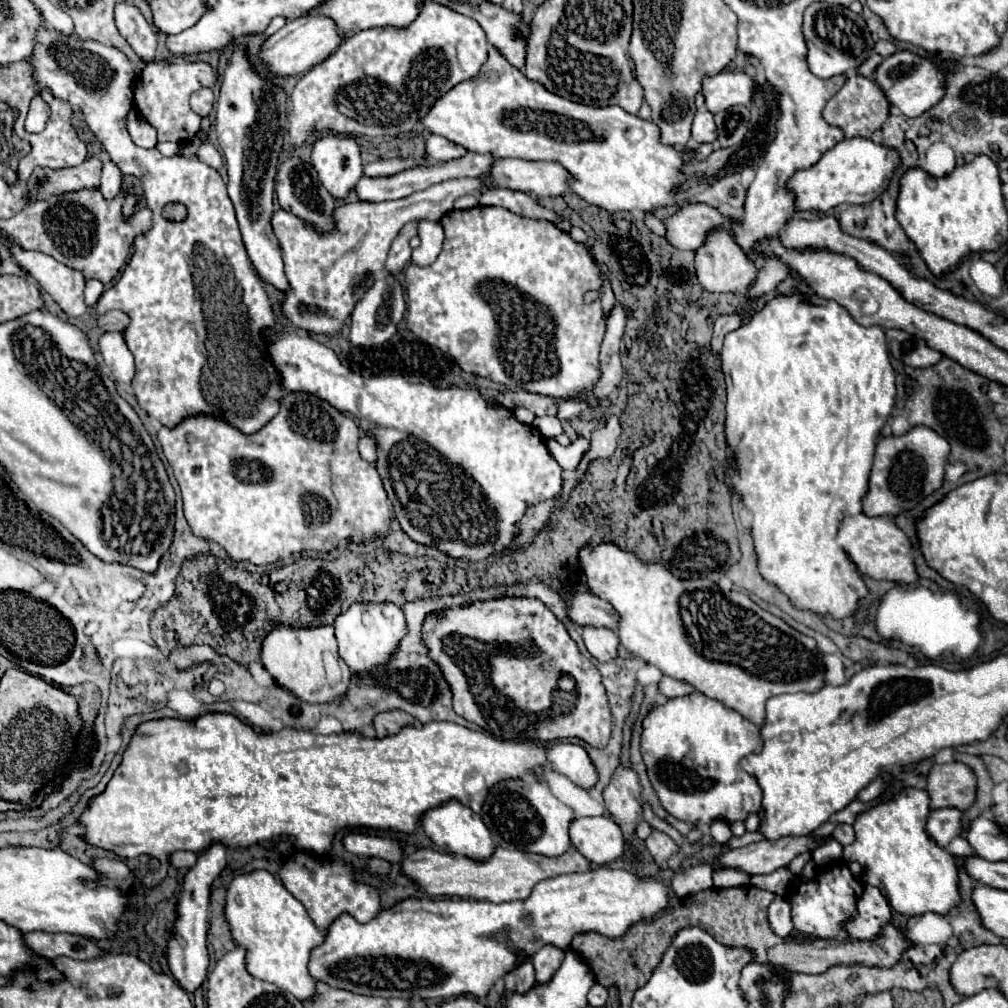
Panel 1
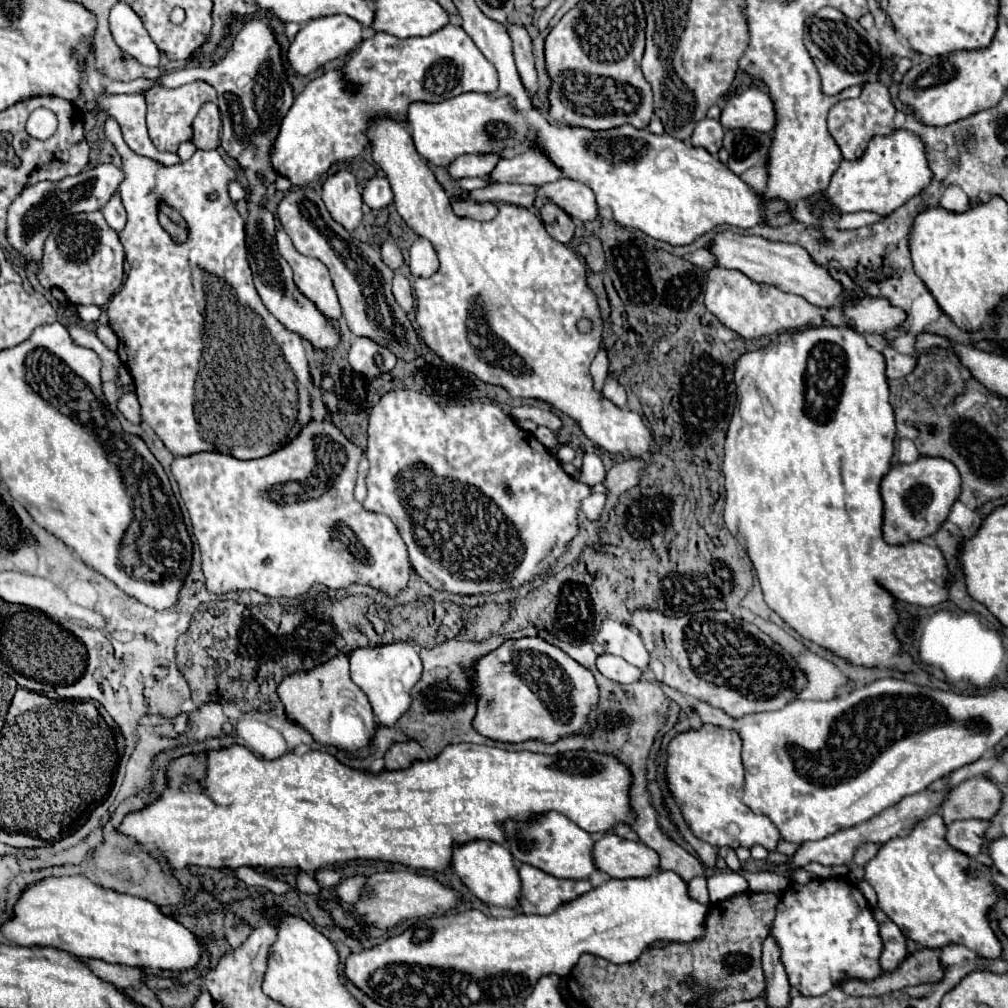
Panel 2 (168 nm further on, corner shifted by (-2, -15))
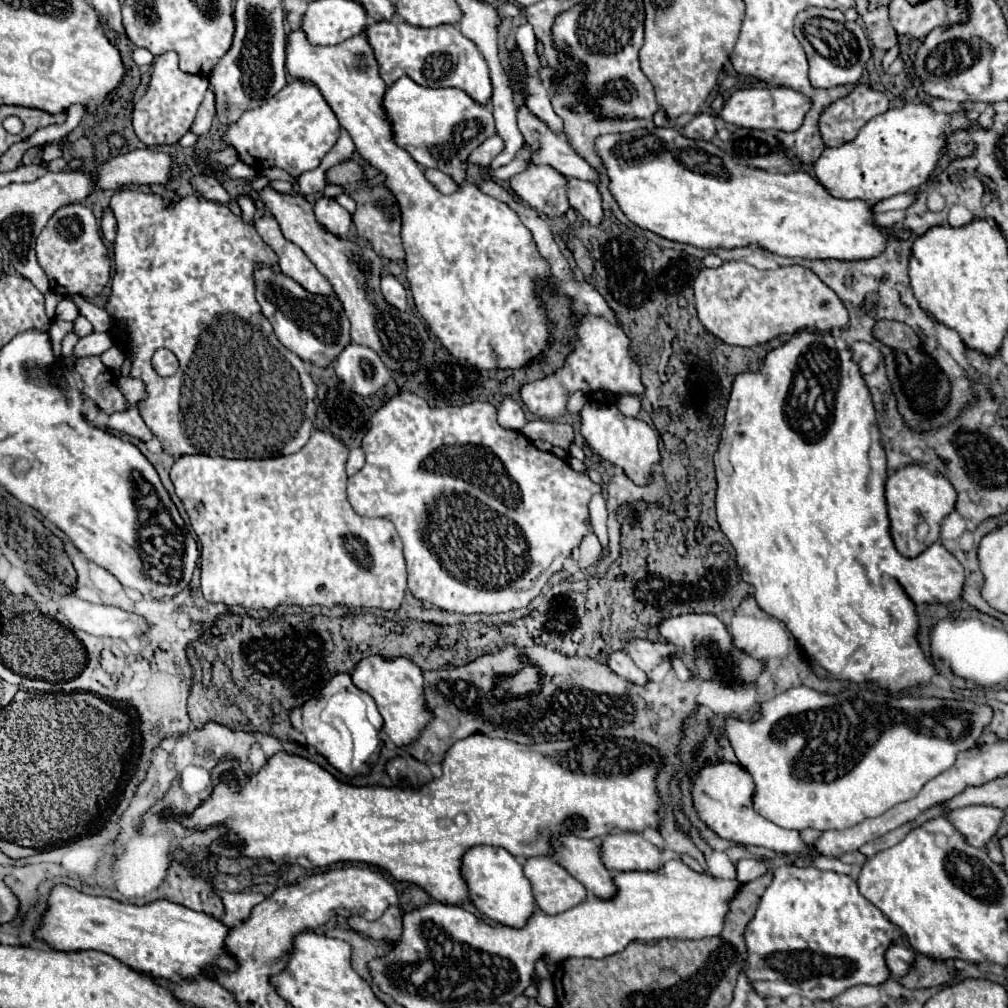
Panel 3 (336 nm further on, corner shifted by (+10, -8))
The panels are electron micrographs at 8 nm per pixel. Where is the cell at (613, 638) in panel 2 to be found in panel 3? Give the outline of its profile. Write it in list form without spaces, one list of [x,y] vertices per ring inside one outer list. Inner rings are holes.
[[[625,640],[623,644],[623,652],[641,668],[653,668],[657,664],[665,664],[671,656],[671,646],[669,644],[661,644],[661,648],[655,642],[649,640]]]

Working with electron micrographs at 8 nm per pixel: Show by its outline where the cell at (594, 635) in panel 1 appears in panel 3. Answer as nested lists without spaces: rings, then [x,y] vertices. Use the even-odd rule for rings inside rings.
[[[611,652],[611,654],[607,656],[607,666],[609,666],[615,674],[619,674],[621,678],[625,678],[625,680],[629,680],[629,682],[635,682],[635,684],[645,684],[645,682],[647,682],[645,672],[643,672],[641,668],[637,668],[637,666],[633,664],[633,660],[631,660],[625,652]]]

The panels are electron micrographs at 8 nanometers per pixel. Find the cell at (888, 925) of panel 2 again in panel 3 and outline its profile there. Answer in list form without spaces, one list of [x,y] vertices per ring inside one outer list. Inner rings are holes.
[[[893,942],[885,952],[885,962],[887,962],[887,968],[893,978],[905,976],[907,968],[911,968],[911,964],[913,964],[913,958],[915,958],[915,952],[911,948],[905,948],[899,942]]]

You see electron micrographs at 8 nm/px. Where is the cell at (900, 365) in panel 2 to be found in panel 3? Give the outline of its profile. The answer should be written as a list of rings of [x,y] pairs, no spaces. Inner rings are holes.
[[[855,342],[851,346],[851,352],[855,356],[855,362],[861,366],[861,374],[871,374],[877,370],[881,362],[881,352],[869,344],[869,342]]]

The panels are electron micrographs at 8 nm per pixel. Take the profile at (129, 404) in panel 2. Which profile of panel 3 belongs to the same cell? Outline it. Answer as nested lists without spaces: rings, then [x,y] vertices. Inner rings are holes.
[[[127,406],[125,410],[111,414],[109,416],[109,422],[107,422],[107,428],[125,432],[125,434],[135,436],[135,438],[141,438],[141,440],[149,440],[153,436],[151,430],[145,426],[145,422],[139,416],[139,410],[135,406]]]

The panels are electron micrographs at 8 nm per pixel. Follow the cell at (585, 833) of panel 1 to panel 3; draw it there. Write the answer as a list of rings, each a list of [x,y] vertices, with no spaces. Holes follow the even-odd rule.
[[[635,832],[605,836],[599,854],[611,872],[657,870],[661,866],[661,850]]]

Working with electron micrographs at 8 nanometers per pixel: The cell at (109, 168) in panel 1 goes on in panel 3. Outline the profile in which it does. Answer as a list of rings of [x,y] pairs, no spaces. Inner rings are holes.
[[[107,206],[107,208],[103,208],[103,212],[101,212],[101,232],[103,232],[103,238],[109,240],[109,242],[113,242],[113,240],[115,240],[115,228],[117,228],[115,216],[113,216],[111,208]]]

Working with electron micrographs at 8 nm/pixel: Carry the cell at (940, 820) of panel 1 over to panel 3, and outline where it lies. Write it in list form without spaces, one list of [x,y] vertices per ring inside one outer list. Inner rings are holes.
[[[967,806],[959,810],[951,810],[947,820],[957,828],[957,832],[965,838],[967,844],[975,848],[985,848],[991,836],[997,832],[1003,810],[991,806]]]

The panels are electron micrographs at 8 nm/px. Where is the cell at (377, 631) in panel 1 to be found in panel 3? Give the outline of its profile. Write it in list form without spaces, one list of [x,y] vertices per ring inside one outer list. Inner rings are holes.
[[[373,654],[355,664],[351,678],[357,688],[365,690],[375,700],[379,714],[383,716],[381,732],[393,744],[403,746],[403,744],[417,740],[419,732],[425,728],[425,724],[431,720],[431,716],[423,704],[423,674],[415,662],[411,662],[405,656],[385,658],[381,654]]]

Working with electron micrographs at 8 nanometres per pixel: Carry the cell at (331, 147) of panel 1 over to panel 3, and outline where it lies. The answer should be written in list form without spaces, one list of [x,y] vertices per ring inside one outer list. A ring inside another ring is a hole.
[[[321,196],[315,202],[315,216],[317,216],[319,224],[323,224],[329,232],[333,232],[341,238],[347,234],[347,230],[351,226],[351,214],[343,206],[339,206],[335,202],[335,198]]]

